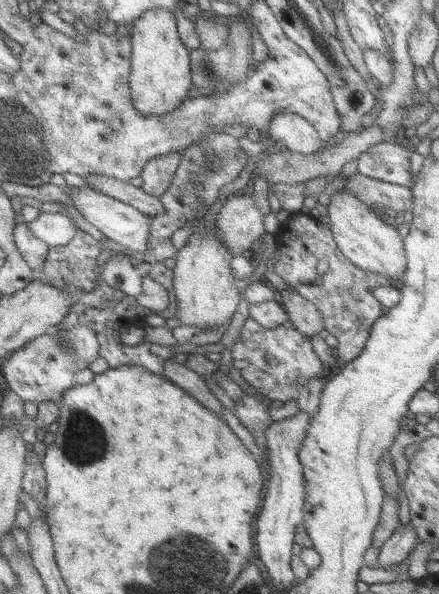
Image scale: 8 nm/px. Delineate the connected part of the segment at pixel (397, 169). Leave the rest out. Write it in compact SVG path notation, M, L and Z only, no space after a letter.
M395 142L374 144L358 153L357 172L374 180L411 187L414 181L409 161L412 151Z

